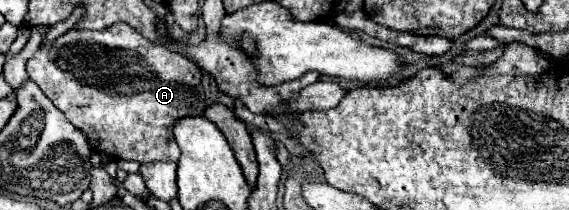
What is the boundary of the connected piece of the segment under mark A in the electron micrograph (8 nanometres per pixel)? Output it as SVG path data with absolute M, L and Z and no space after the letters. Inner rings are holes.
M118 22L106 30L78 30L72 28L52 42L46 42L28 62L28 76L46 92L46 96L56 104L58 110L82 132L86 132L88 142L94 152L106 152L112 158L126 158L140 164L154 160L180 158L180 148L174 140L174 122L184 116L200 116L206 108L206 96L202 88L202 72L198 66L170 52L136 32L132 26Z

